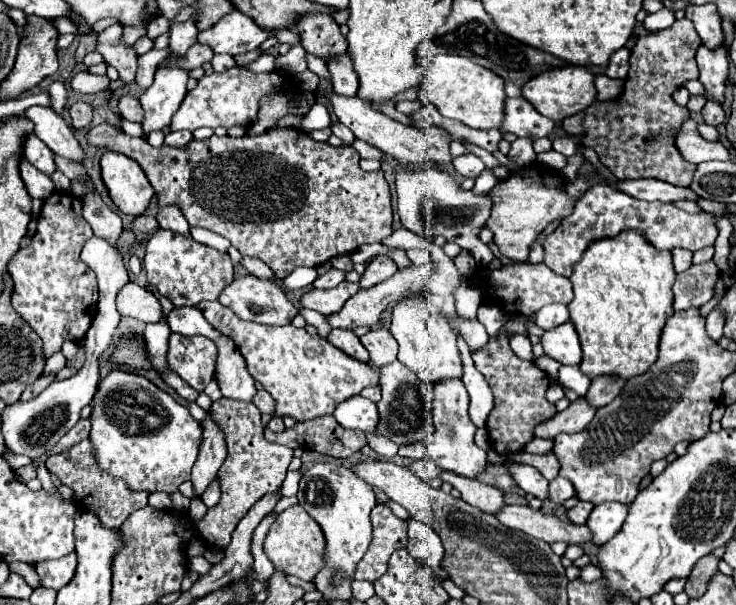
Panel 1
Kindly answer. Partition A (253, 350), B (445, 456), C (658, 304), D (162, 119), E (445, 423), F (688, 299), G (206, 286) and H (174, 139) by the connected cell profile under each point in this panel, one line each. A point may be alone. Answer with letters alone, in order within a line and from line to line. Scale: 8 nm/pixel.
A
B E
C
D
F
G
H

